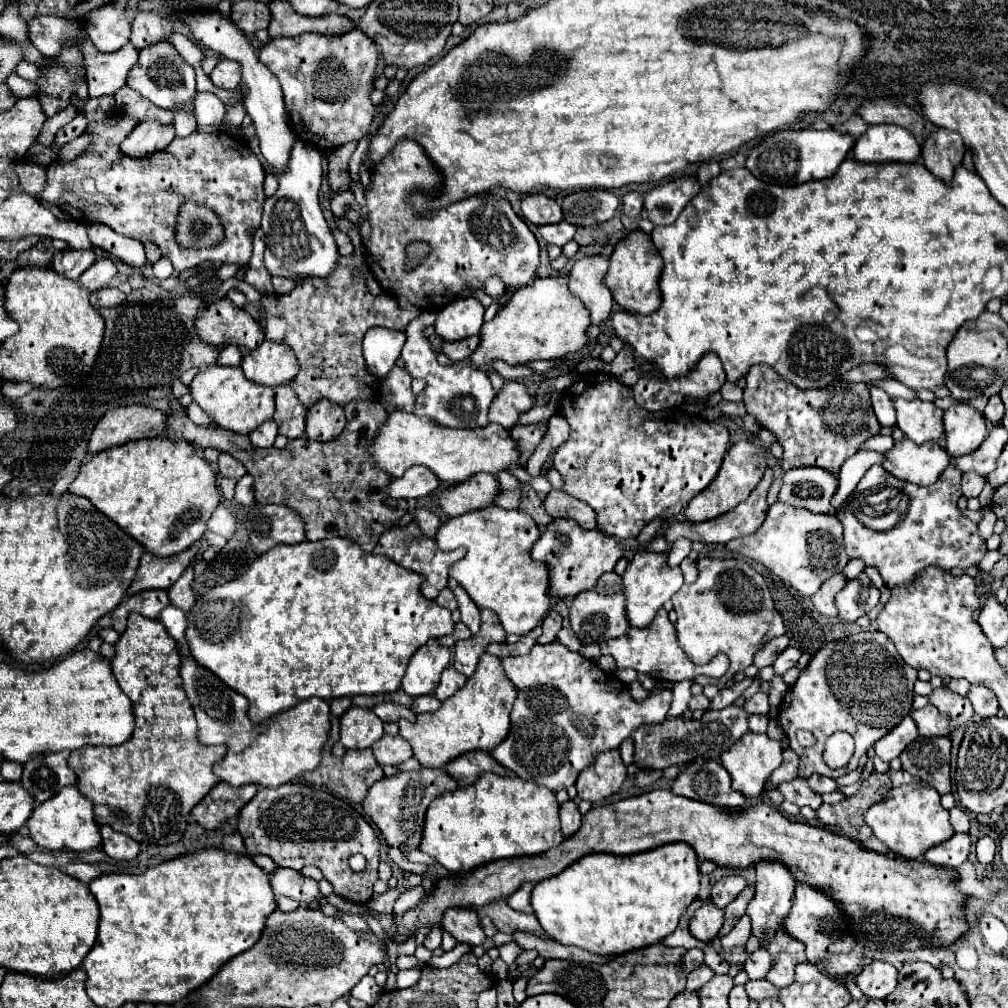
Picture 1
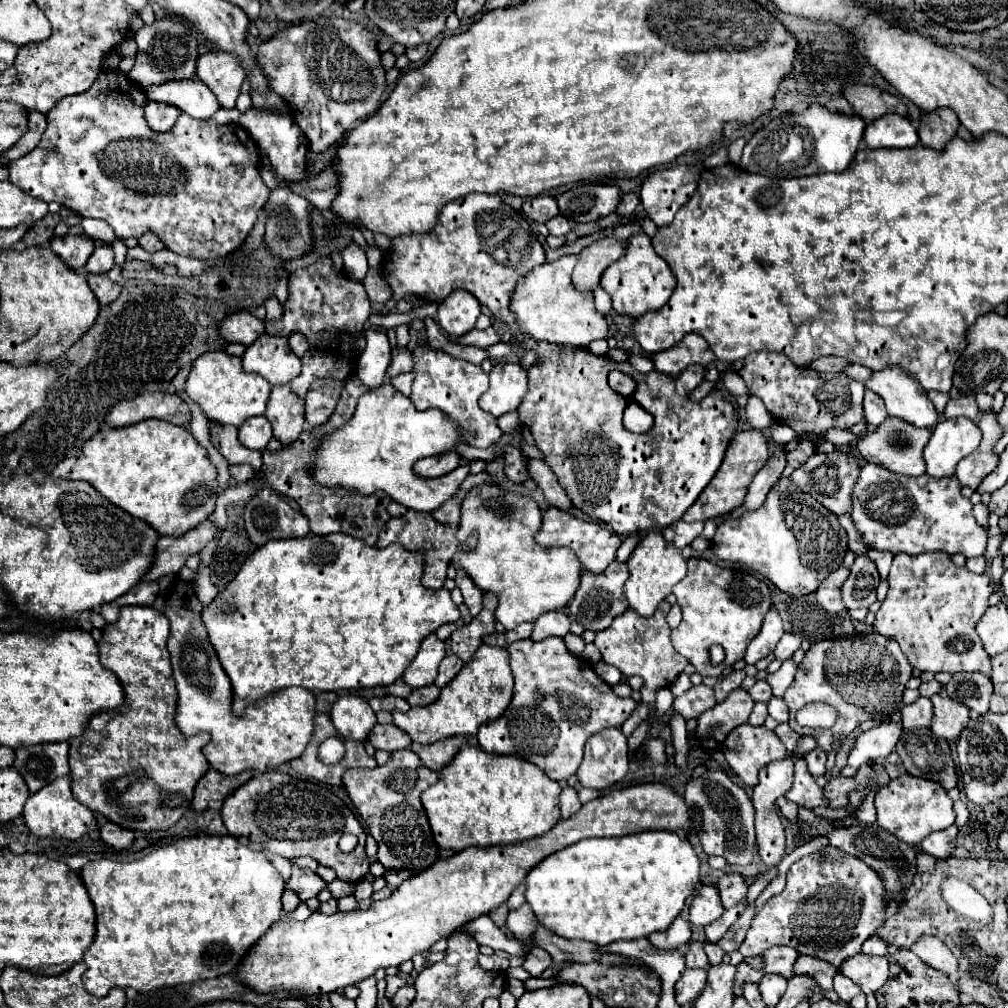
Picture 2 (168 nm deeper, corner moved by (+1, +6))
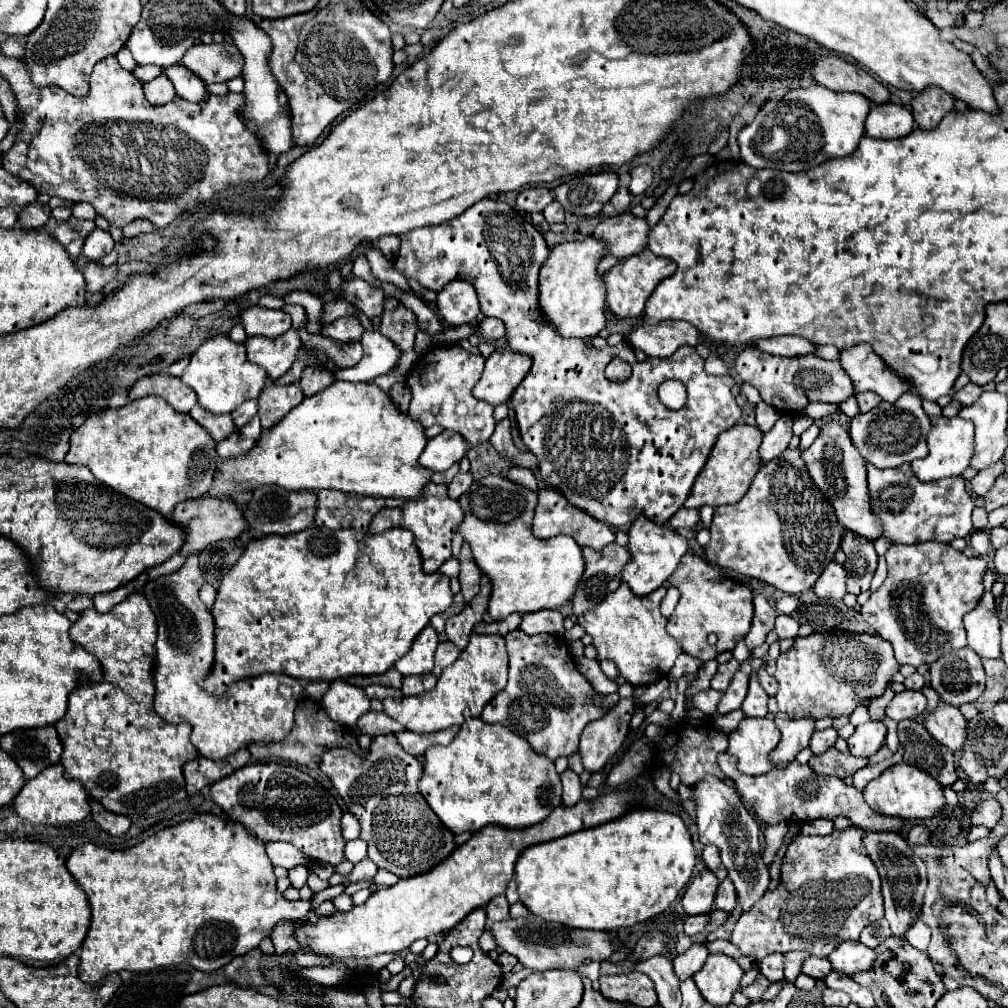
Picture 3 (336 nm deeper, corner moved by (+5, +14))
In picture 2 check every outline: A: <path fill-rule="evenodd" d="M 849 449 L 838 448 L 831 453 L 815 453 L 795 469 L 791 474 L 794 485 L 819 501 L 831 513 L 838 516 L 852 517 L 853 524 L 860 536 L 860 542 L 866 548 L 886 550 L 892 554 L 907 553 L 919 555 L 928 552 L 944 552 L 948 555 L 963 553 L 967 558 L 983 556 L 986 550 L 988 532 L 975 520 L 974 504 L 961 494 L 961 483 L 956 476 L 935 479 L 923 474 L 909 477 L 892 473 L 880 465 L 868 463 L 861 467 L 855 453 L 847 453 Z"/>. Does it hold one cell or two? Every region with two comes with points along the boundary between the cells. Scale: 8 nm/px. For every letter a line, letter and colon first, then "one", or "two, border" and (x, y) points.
A: two, border (862, 467), (853, 485), (850, 515)

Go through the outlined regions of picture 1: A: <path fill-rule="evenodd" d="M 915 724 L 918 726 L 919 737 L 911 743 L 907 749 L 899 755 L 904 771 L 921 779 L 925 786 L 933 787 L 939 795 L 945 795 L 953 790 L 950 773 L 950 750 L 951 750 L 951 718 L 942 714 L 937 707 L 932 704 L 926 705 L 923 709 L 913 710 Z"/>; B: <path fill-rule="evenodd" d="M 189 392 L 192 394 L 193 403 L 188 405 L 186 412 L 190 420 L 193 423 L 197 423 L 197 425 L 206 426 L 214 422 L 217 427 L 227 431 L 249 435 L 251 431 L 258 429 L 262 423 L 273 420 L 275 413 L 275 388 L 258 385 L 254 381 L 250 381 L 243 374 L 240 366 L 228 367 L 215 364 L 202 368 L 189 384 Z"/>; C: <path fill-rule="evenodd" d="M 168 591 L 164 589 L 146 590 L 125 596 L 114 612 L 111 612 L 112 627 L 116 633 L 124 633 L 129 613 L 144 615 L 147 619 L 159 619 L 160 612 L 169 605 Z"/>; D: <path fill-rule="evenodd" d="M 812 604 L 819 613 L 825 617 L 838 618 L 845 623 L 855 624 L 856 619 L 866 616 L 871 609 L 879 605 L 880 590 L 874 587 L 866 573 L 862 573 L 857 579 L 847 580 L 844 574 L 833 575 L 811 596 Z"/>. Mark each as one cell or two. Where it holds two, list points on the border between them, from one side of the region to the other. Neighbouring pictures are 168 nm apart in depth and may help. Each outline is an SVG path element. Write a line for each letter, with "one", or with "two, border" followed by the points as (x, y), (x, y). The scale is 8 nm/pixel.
A: two, border (919, 736), (934, 735), (949, 736)
B: two, border (193, 402), (203, 411), (213, 421)
C: one
D: two, border (847, 580), (834, 596), (834, 604), (838, 615)

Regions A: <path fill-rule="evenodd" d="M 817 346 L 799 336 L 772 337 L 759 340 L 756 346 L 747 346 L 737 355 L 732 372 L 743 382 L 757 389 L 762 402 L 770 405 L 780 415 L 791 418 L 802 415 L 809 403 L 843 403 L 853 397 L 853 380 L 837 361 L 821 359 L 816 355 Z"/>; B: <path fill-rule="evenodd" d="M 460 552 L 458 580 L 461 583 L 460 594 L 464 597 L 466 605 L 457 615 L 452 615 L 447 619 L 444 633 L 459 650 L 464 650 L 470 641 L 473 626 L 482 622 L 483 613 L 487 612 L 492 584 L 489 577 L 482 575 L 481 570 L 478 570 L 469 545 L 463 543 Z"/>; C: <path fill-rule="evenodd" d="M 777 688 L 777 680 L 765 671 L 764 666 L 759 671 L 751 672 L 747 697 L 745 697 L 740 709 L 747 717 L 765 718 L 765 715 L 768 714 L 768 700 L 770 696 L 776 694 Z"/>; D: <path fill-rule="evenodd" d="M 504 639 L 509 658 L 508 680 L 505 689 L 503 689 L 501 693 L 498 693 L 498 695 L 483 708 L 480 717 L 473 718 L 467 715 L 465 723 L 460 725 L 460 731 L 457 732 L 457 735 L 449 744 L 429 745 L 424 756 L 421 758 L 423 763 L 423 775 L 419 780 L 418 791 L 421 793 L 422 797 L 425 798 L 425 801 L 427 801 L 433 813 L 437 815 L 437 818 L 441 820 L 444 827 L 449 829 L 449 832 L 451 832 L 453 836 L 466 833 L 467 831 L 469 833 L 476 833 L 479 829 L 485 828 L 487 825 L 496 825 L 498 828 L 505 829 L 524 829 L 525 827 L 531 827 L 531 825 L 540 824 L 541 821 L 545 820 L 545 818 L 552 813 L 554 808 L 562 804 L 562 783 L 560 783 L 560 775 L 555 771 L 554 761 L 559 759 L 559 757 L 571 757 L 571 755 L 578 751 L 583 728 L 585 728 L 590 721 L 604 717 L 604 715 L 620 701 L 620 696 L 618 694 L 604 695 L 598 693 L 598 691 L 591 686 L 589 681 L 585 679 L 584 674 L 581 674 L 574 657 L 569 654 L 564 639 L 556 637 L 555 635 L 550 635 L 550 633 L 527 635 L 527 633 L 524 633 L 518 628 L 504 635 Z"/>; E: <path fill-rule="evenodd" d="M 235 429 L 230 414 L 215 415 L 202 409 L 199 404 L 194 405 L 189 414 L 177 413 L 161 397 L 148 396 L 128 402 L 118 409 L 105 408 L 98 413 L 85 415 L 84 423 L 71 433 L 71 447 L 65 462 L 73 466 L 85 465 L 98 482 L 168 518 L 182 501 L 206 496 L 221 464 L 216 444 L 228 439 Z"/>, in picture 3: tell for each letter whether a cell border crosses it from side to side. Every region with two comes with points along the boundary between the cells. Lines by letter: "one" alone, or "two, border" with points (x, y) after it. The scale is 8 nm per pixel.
A: two, border (755, 346), (771, 354), (782, 356), (815, 354)
B: two, border (482, 575), (479, 579), (478, 592), (466, 604)
C: two, border (758, 671), (757, 681), (770, 695)
D: two, border (478, 719), (486, 724), (498, 723), (512, 730), (536, 753), (546, 756), (553, 762)
E: two, border (189, 414), (207, 431), (215, 444)

